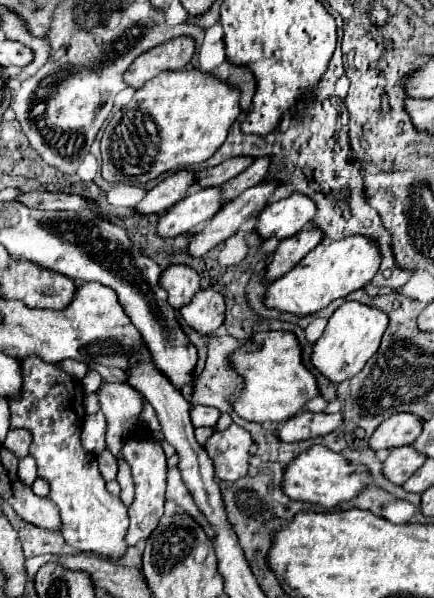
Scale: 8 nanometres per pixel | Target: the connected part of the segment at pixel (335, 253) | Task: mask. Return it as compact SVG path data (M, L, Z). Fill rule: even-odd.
M349 236L345 240L323 240L317 248L313 248L295 268L291 268L285 276L277 278L267 286L265 306L289 312L295 316L309 316L323 308L327 308L333 300L345 298L349 292L363 288L375 272L379 270L381 254L373 240L363 236Z

